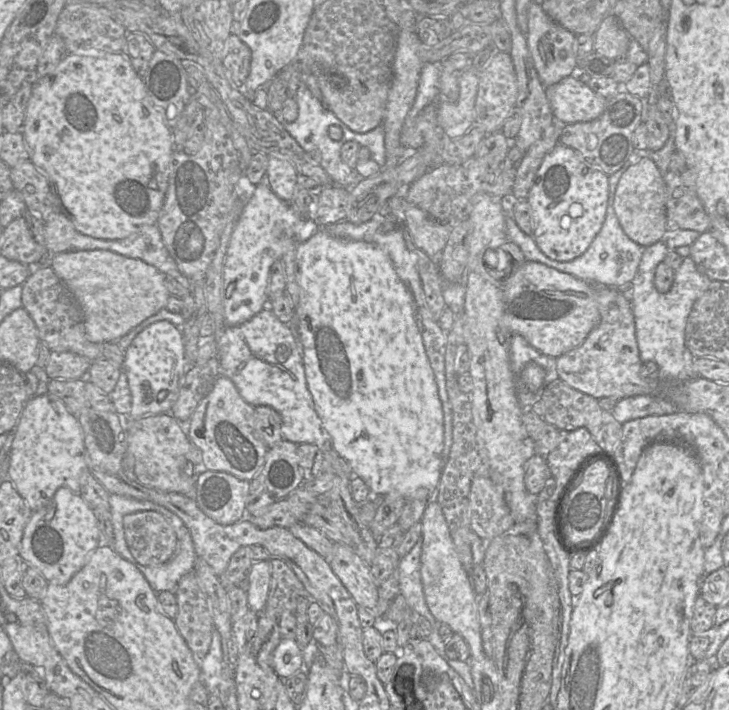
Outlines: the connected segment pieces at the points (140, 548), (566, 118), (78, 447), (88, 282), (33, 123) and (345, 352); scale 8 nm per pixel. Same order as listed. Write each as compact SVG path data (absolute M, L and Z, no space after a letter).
M150 510L128 514L123 526L127 546L139 564L162 565L175 555L177 537L162 514Z
M571 75L545 87L555 120L562 124L589 122L604 111L606 98Z
M53 394L29 398L12 443L8 479L30 510L36 512L45 507L60 487L80 494L81 474L87 469L83 430L78 418Z
M71 250L51 254L48 264L79 305L84 316L86 337L93 343L117 343L143 321L165 308L170 296L165 285L164 274L154 266L109 250Z
M121 52L66 53L51 73L34 83L27 105L23 135L30 160L48 179L60 209L72 221L77 232L97 239L119 240L130 236L144 225L157 224L169 181L169 163L173 153L171 129L164 124L161 113L151 103L142 77Z
M319 228L309 239L297 245L299 302L295 307L298 340L305 371L306 383L314 408L325 429L332 448L347 462L352 475L362 478L368 485L371 496L398 493L404 499L429 500L434 497L444 467L443 456L443 408L435 377L425 353L417 328L412 297L394 268L388 254L379 246L365 242L334 237Z

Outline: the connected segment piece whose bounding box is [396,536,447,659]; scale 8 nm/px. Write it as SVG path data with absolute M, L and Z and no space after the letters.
M421 536L413 548L405 556L403 556L396 568L396 577L399 583L400 594L404 596L408 606L428 620L432 627L432 632L427 640L434 647L435 651L446 657L445 642L438 634L440 622L436 621L430 613L423 592L421 581Z

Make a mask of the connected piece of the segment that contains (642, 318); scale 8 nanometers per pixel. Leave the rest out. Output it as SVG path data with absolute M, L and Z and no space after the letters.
M664 240L644 249L638 272L630 285L630 299L641 362L653 361L658 365L659 381L681 383L700 377L694 368L695 357L685 344L685 328L694 303L711 287L712 280L701 273L688 256L675 270L671 289L660 293L655 287L655 273L668 251Z

